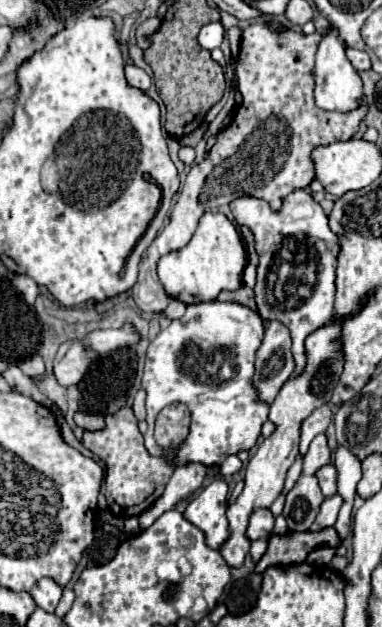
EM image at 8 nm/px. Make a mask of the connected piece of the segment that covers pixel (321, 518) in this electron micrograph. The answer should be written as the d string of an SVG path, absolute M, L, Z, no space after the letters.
M336 493L332 497L326 497L322 507L320 507L320 513L316 517L316 523L314 523L314 531L320 531L324 527L332 527L334 521L336 521L336 515L338 515L338 509L342 507L344 499Z

